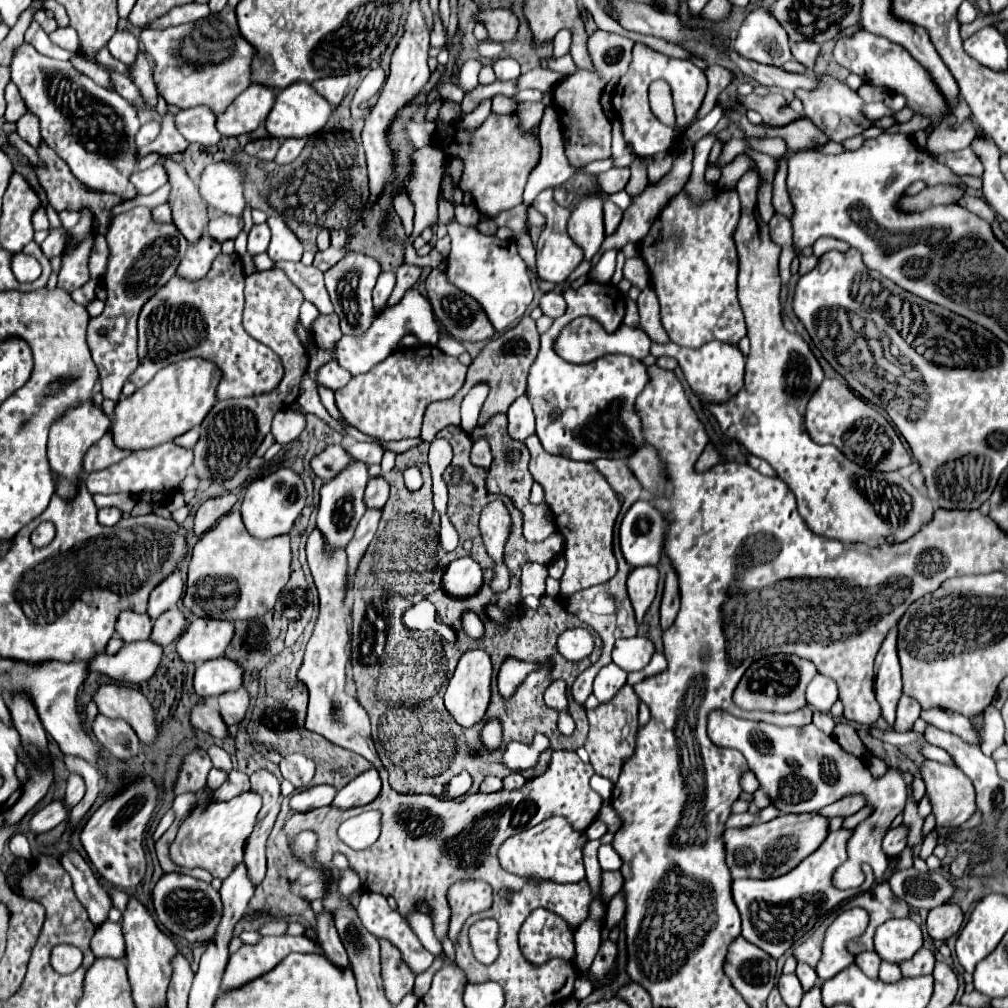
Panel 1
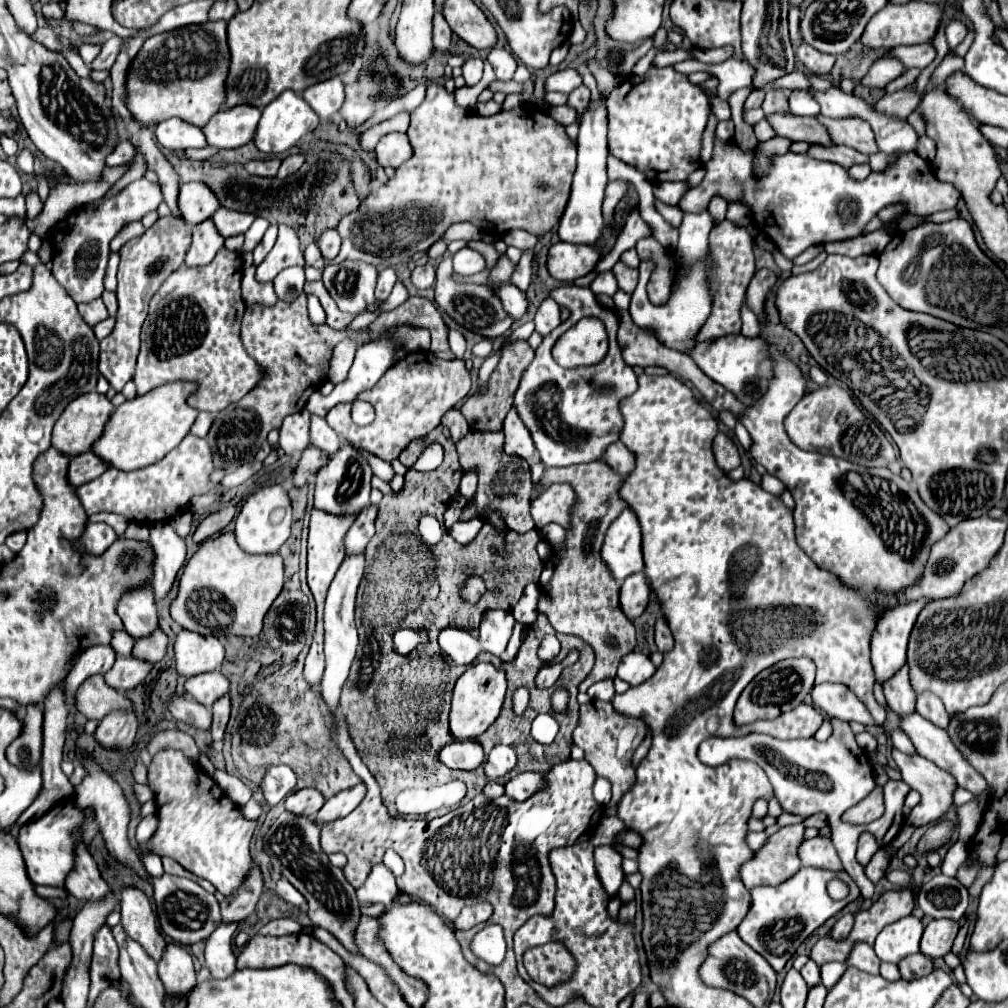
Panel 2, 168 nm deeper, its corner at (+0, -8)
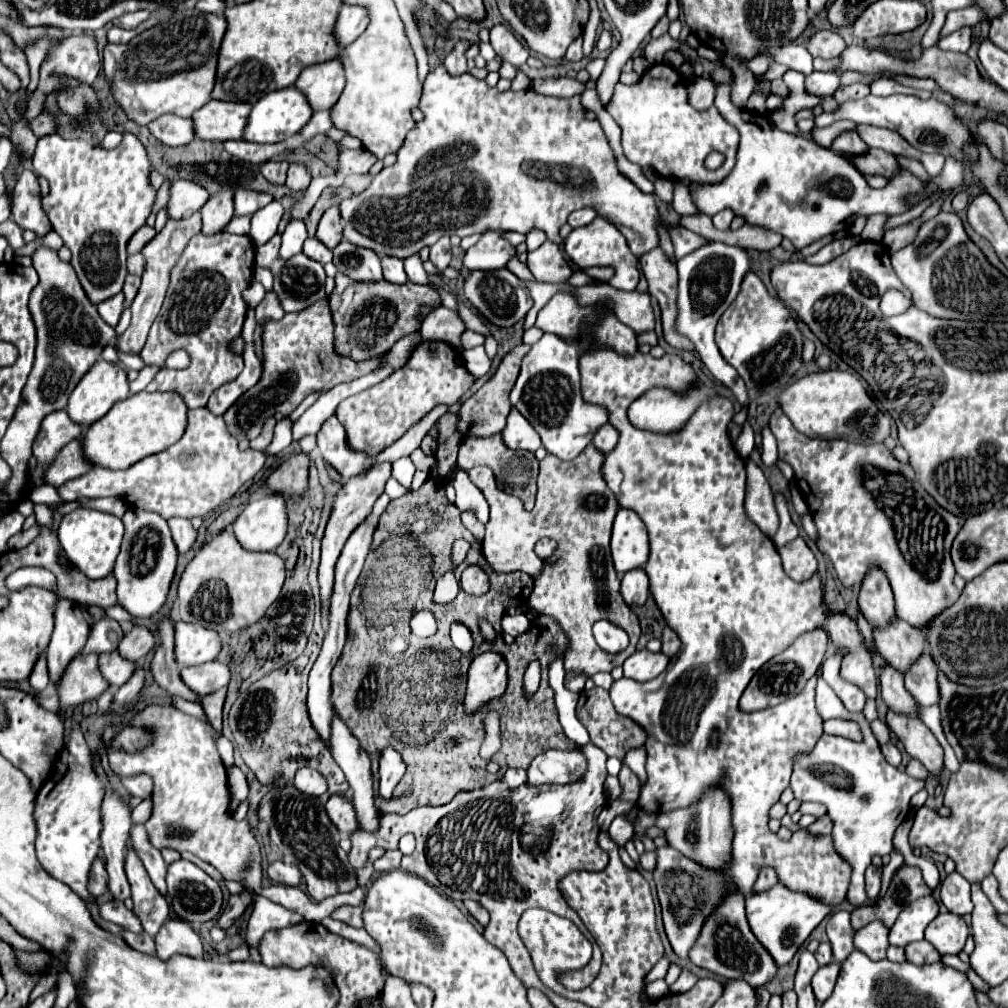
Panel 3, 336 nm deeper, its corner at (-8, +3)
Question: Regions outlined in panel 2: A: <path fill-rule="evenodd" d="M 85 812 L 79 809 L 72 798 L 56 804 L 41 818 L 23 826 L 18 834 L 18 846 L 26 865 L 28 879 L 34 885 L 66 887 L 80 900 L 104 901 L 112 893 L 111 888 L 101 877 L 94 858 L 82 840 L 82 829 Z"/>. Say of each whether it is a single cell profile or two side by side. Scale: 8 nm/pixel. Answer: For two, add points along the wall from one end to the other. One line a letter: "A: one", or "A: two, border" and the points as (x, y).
A: two, border (79, 827), (71, 833), (73, 865), (65, 877), (64, 886)

